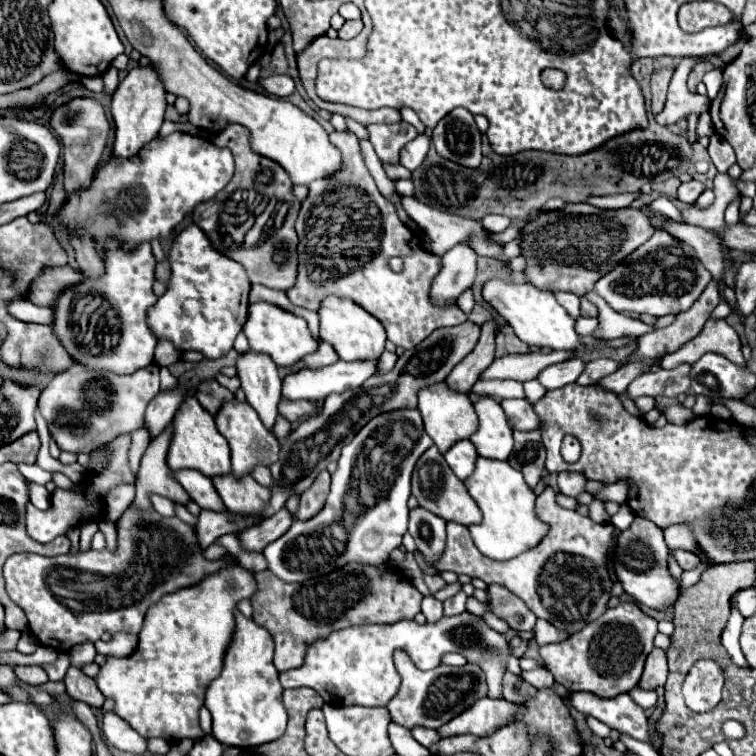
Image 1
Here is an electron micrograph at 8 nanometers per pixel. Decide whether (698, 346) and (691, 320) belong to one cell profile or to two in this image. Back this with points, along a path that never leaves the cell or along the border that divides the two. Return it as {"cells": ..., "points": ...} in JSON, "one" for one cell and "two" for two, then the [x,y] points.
{"cells":"two","points":[[661,359],[665,355],[675,353],[694,337],[697,337],[704,328],[706,321],[711,318]]}

